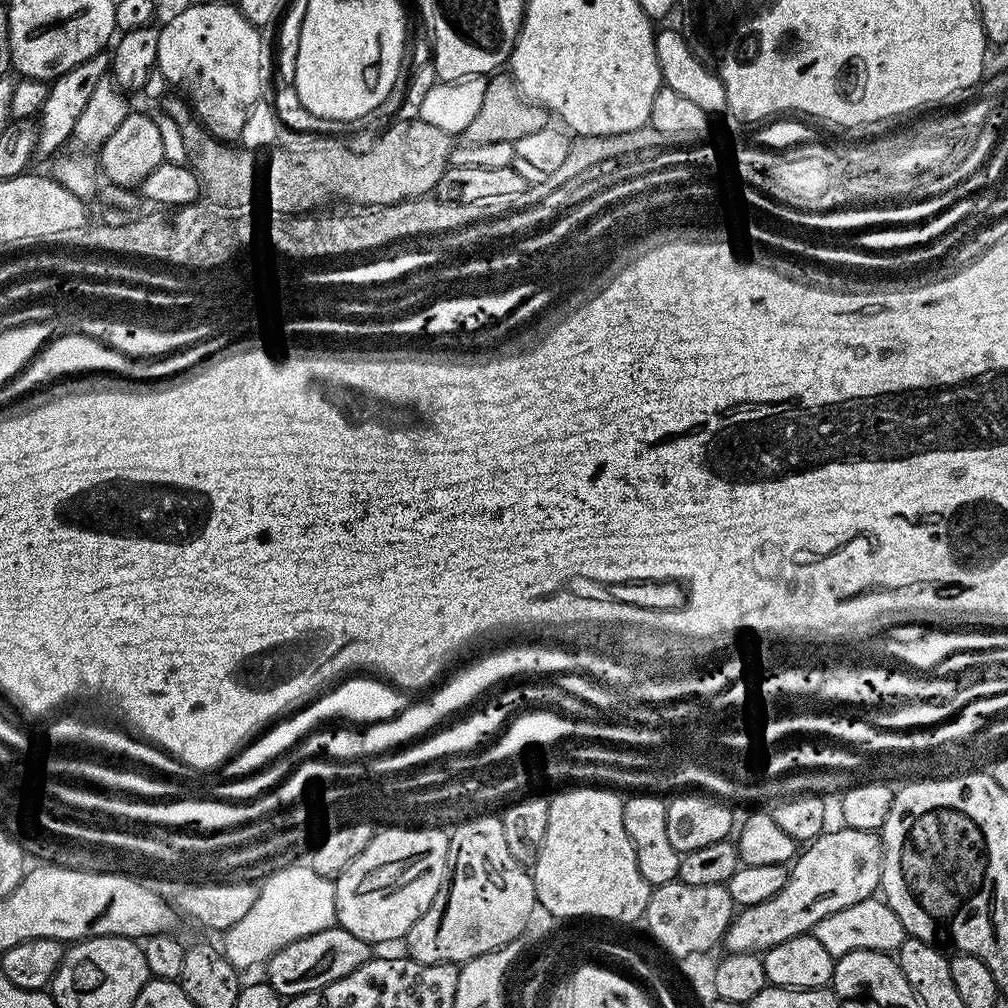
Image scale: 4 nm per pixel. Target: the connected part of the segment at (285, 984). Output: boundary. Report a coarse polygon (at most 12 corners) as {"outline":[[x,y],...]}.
{"outline":[[339,925],[266,962],[282,998],[316,992],[373,959]]}

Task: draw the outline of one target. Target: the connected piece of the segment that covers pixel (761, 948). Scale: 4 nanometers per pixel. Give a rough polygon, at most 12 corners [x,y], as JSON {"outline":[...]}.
{"outline":[[840,826],[774,898],[735,913],[729,953],[763,954],[877,895],[879,831]]}

